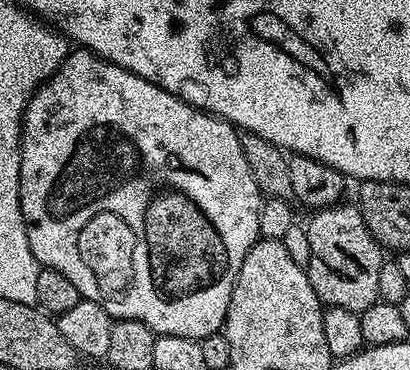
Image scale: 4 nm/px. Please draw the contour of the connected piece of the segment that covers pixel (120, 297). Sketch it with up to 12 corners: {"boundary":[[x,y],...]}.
{"boundary":[[75,49],[23,111],[40,268],[222,332],[264,196],[225,119]]}

